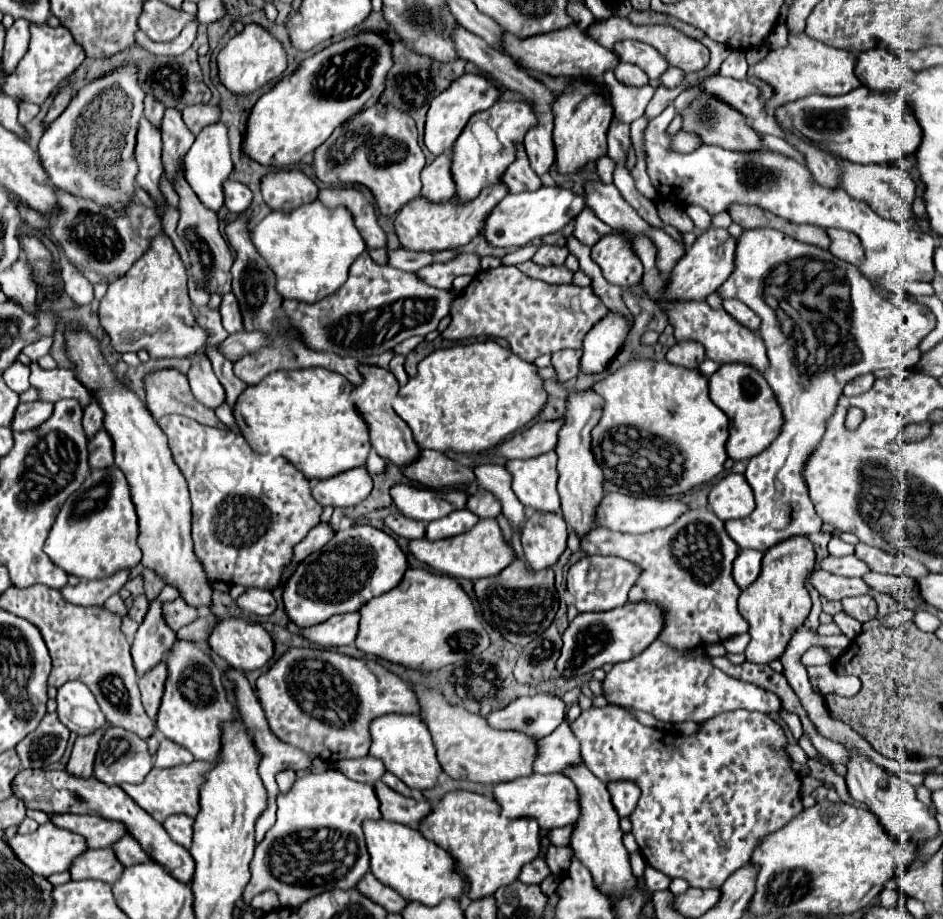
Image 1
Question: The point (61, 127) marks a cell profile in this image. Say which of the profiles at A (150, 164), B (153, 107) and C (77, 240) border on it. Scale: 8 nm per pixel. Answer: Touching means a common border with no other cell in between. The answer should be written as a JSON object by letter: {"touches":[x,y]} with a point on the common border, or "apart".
{"A":{"touches":[134,152]},"B":{"touches":[143,105]},"C":{"touches":[95,202]}}

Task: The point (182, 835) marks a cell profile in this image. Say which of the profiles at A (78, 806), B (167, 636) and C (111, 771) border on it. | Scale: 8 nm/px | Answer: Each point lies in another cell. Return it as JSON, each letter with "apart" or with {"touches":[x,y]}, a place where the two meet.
{"A":{"touches":[171,837]},"B":"apart","C":"apart"}

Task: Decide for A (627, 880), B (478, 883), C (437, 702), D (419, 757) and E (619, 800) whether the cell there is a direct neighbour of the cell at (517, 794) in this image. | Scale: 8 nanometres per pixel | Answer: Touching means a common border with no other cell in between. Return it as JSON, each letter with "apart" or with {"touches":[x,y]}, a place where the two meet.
{"A":{"touches":[577,793]},"B":{"touches":[516,817]},"C":{"touches":[513,779]},"D":"apart","E":"apart"}

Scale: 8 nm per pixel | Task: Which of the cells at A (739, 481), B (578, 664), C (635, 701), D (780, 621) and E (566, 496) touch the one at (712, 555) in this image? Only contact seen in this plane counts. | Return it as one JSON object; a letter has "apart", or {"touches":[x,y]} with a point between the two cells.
{"A":{"touches":[715,514]},"B":{"touches":[660,608]},"C":{"touches":[672,645]},"D":{"touches":[740,613]},"E":{"touches":[589,532]}}

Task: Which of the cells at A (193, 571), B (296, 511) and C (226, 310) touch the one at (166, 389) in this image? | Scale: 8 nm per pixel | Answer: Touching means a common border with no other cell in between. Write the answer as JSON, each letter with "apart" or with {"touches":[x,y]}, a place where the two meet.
{"A":{"touches":[149,412]},"B":{"touches":[192,419]},"C":"apart"}

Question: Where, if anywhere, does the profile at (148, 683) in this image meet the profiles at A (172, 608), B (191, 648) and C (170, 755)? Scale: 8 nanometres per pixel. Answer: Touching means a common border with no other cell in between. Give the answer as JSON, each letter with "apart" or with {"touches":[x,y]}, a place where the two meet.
{"A":"apart","B":{"touches":[163,688]},"C":"apart"}

